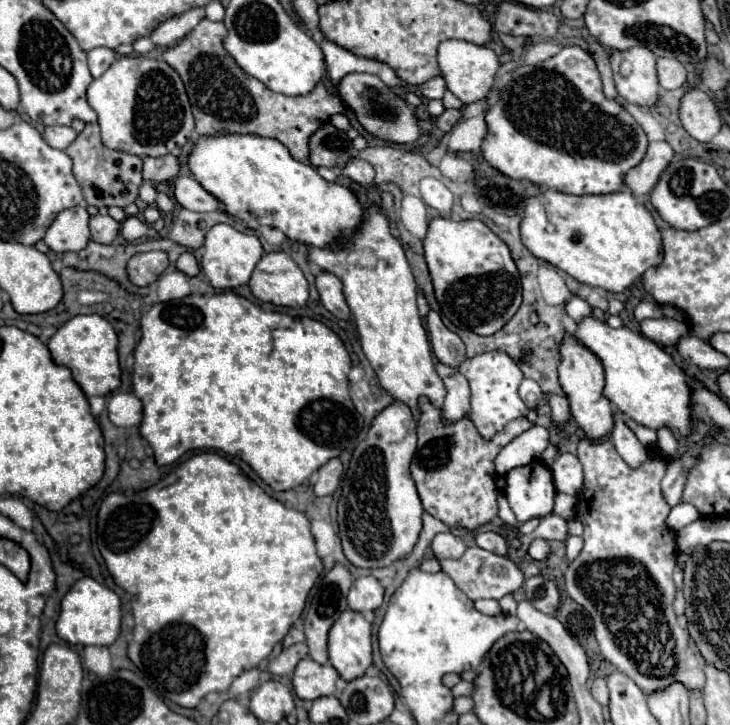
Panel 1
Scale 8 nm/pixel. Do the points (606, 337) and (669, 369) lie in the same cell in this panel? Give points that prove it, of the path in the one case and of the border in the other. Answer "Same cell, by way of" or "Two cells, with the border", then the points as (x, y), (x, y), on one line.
Same cell, by way of (645, 383), (669, 373)

